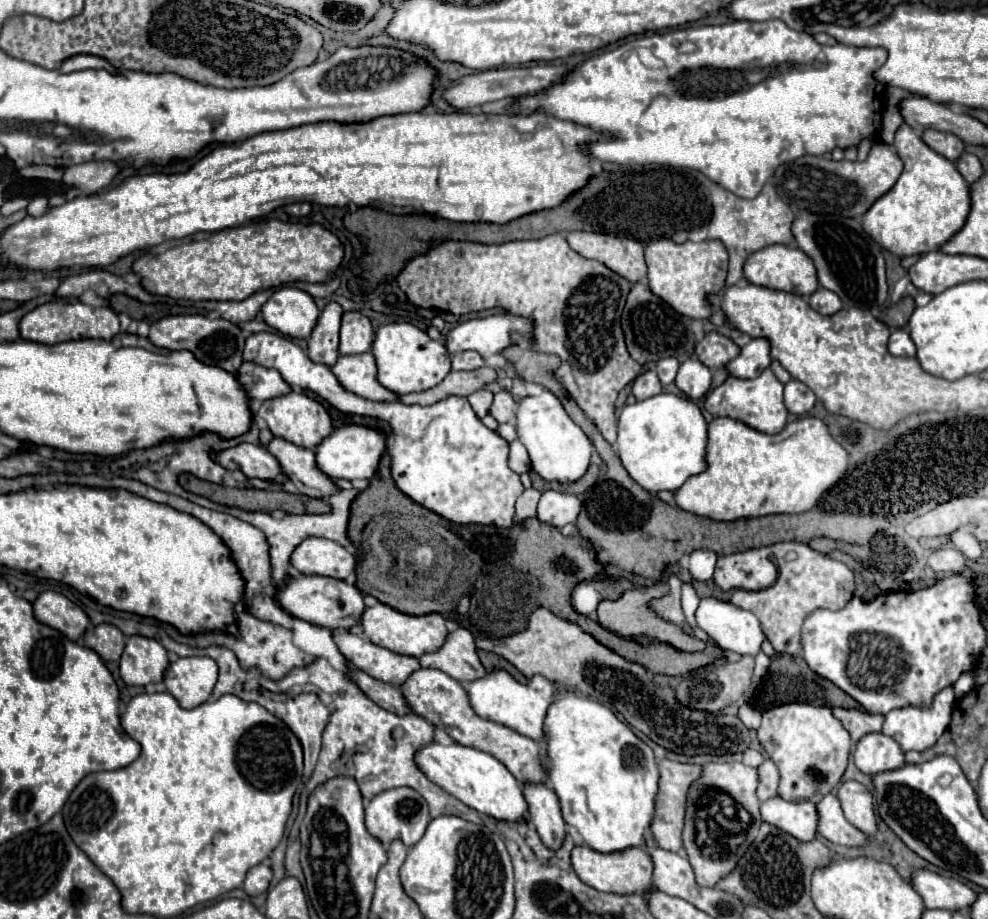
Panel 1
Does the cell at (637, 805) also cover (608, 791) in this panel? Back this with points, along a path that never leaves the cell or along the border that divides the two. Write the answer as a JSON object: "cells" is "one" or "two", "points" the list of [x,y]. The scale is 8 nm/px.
{"cells":"one","points":[[622,800]]}

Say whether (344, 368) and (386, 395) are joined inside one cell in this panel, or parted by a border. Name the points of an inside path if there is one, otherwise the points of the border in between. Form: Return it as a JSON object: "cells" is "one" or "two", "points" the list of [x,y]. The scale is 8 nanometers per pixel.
{"cells":"one","points":[[348,377]]}

